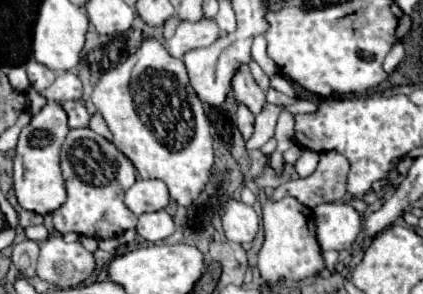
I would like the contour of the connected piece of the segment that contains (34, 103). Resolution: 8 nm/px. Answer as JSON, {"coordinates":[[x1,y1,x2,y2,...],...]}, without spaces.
{"coordinates":[[29,88,27,92,27,106,29,106,29,112,31,114,37,114,41,110,41,106,45,106,45,98,41,98,39,92,35,92,33,88]]}

